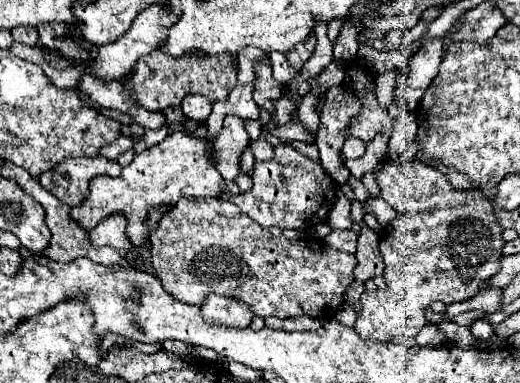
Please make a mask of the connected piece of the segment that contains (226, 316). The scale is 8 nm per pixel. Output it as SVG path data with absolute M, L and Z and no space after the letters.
M214 293L208 295L208 299L200 305L200 311L208 323L224 327L248 327L254 317L252 311L248 311L248 307L244 307L242 303Z

